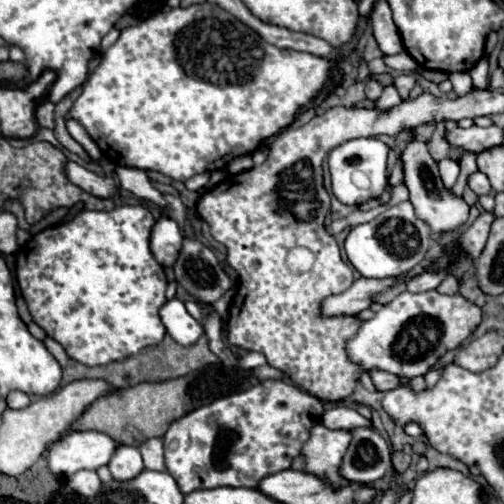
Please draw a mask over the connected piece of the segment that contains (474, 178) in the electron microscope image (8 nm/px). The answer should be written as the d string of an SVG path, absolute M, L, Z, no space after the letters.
M470 173L468 175L468 187L476 193L476 195L484 195L484 193L492 193L490 189L490 183L488 183L488 177L482 175L482 173Z

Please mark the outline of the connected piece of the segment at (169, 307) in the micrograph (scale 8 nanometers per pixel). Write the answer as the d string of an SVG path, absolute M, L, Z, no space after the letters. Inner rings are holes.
M170 299L160 307L160 319L166 327L166 331L180 343L180 345L192 345L198 341L198 337L204 333L202 325L186 311L184 303L180 299Z

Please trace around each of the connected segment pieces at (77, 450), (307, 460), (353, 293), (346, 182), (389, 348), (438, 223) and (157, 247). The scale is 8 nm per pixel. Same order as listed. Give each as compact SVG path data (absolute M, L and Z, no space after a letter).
M74 431L62 435L56 443L48 447L48 467L60 477L70 477L80 469L98 469L102 483L110 483L112 475L108 465L116 453L118 443L100 431Z
M316 425L310 433L310 441L302 447L300 457L294 459L292 469L326 477L334 487L340 487L346 479L338 473L338 465L342 463L350 441L352 433L346 429L332 431L324 425Z
M396 277L386 279L356 279L348 291L340 295L332 295L322 303L322 313L326 315L356 315L364 309L370 309L374 297L398 283Z
M372 137L350 139L350 141L334 147L328 155L328 167L330 167L332 191L334 191L336 199L350 207L368 203L370 199L378 199L388 185L386 159L388 159L388 145L378 139L372 139Z
M438 291L426 293L400 293L392 303L384 305L374 319L364 321L358 329L356 337L348 341L348 357L360 363L366 371L368 369L384 369L398 377L418 377L426 375L428 369L450 349L456 349L478 325L482 319L482 311L472 301L464 299L462 295L442 295Z
M412 139L402 149L400 161L402 161L402 167L404 167L404 185L410 191L410 201L414 205L418 217L422 217L430 225L430 229L436 237L440 237L446 231L454 231L454 229L458 229L460 225L466 223L468 209L470 209L468 203L460 197L454 197L450 191L444 189L444 185L440 181L440 175L438 175L436 161L430 157L426 143L422 143L418 139Z
M162 213L162 217L156 221L152 235L150 235L150 251L156 257L156 261L160 265L174 265L180 247L182 247L182 231L176 225L176 221Z

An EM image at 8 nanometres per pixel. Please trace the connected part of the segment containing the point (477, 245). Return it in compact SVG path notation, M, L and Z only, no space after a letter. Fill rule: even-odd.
M480 213L478 219L466 231L462 231L460 243L472 257L478 257L480 251L484 249L492 221L494 221L492 213Z

